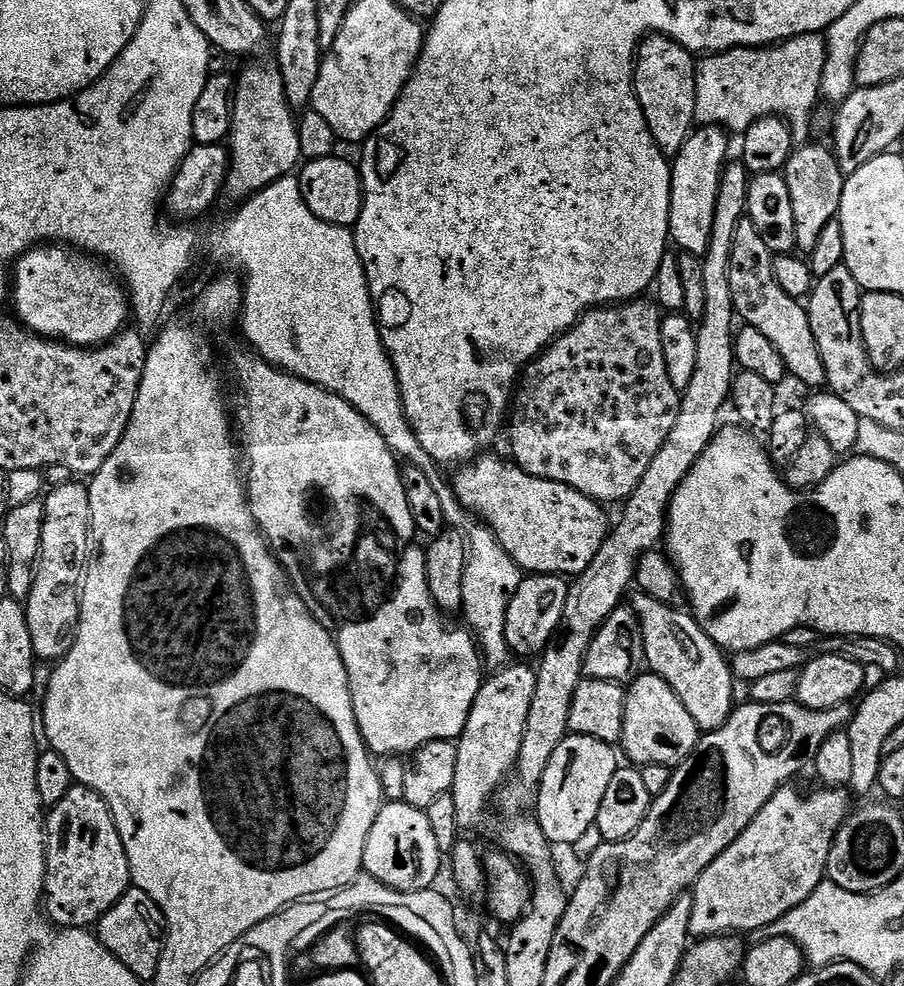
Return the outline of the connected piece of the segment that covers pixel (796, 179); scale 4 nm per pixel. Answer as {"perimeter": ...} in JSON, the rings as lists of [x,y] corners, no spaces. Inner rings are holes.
{"perimeter":[[[815,142],[799,145],[793,151],[792,157],[786,162],[783,175],[790,186],[796,246],[801,253],[809,254],[816,247],[826,224],[839,217],[846,176],[840,171],[835,151],[828,146],[823,148]]]}

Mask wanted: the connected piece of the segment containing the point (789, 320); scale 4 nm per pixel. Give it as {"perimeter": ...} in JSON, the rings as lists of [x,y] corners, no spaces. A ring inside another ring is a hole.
{"perimeter":[[[744,219],[734,234],[734,250],[730,254],[730,290],[734,294],[736,315],[747,327],[759,330],[782,354],[788,376],[805,384],[808,390],[825,387],[826,370],[822,366],[822,354],[818,354],[818,342],[814,342],[814,330],[810,330],[808,309],[801,301],[790,298],[774,278],[773,252],[758,235],[754,222]]]}

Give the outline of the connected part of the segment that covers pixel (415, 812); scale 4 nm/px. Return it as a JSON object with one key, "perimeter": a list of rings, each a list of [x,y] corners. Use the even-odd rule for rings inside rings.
{"perimeter":[[[388,802],[381,807],[366,838],[363,871],[399,892],[417,892],[437,883],[440,859],[442,853],[434,838],[434,830],[430,830],[430,818],[425,809],[405,802]]]}

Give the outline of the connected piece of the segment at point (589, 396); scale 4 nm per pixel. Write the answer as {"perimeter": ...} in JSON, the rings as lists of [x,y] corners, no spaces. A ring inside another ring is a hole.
{"perimeter":[[[637,298],[622,304],[593,308],[585,312],[569,332],[562,333],[535,360],[528,363],[527,368],[521,372],[514,389],[514,395],[510,401],[510,419],[506,424],[508,440],[512,443],[511,459],[521,470],[534,478],[570,486],[604,506],[616,503],[619,505],[627,500],[630,493],[638,486],[638,482],[642,482],[642,474],[646,474],[650,462],[654,462],[654,454],[662,450],[662,442],[670,438],[670,430],[674,430],[674,418],[678,418],[680,409],[681,393],[677,392],[670,382],[670,374],[666,374],[666,358],[662,358],[661,319],[661,309],[648,298]]]}

